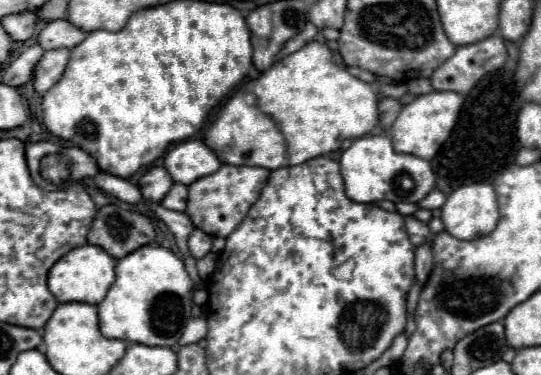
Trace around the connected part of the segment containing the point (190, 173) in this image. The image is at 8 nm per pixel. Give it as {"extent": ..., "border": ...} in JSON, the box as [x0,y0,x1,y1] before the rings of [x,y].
{"extent":[164,140,222,184],"border":[[[186,140],[176,144],[164,158],[164,168],[174,182],[192,184],[200,176],[208,176],[222,166],[216,152],[204,140]]]}

